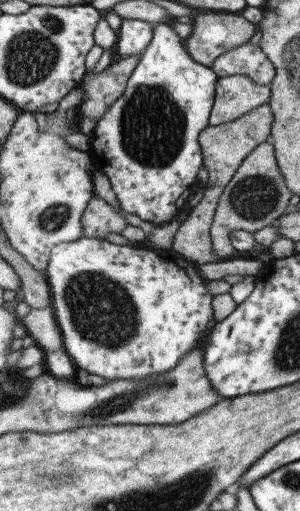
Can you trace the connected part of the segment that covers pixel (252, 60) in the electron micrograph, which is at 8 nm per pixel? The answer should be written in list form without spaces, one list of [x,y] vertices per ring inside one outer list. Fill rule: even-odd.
[[[248,42],[224,51],[224,54],[214,59],[210,69],[217,78],[245,75],[261,86],[268,86],[275,74],[274,67],[268,62],[266,55],[256,44]]]

